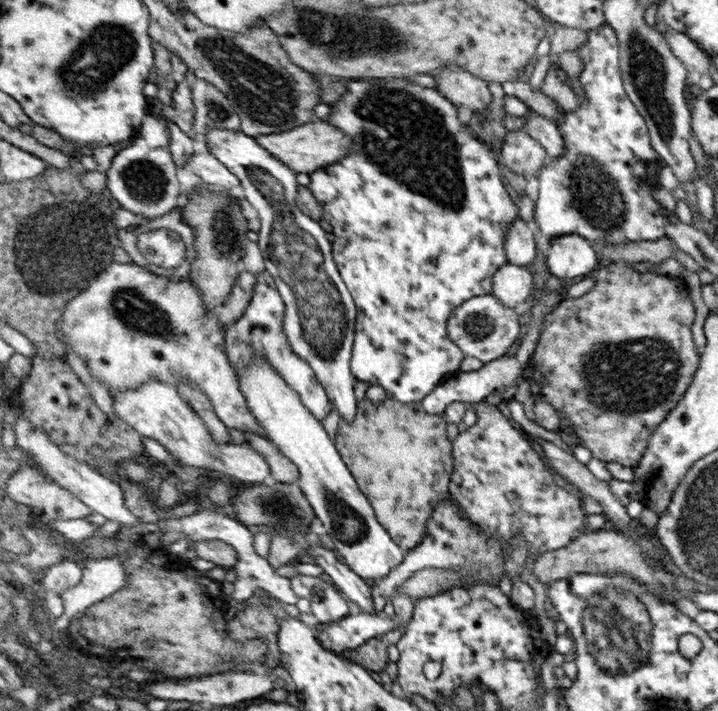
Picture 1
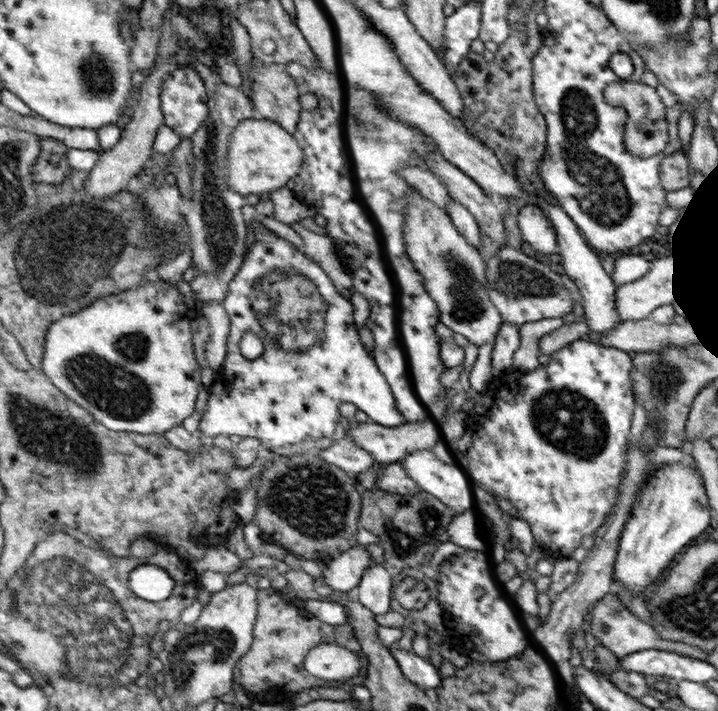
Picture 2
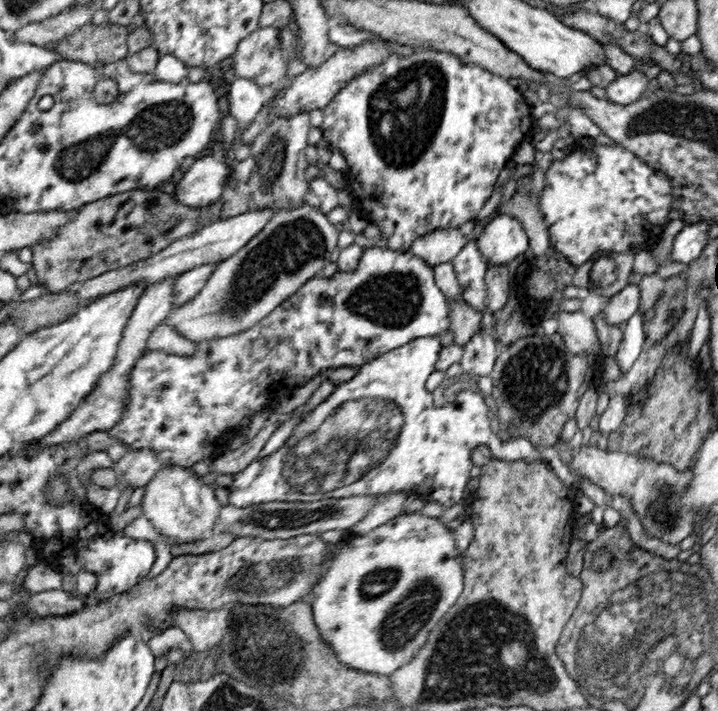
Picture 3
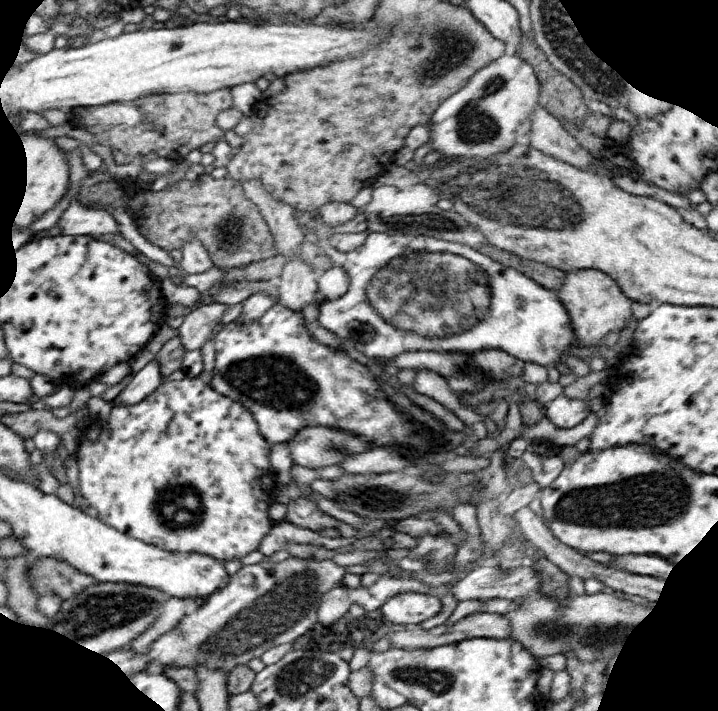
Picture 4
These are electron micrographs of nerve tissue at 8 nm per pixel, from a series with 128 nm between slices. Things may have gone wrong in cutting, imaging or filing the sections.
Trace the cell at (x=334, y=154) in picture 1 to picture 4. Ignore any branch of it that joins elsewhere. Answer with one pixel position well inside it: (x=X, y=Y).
(x=594, y=309)

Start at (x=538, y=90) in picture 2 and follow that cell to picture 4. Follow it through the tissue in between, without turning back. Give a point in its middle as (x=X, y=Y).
(x=475, y=701)

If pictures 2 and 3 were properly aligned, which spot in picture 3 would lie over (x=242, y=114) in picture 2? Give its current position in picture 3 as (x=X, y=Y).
(x=133, y=511)

